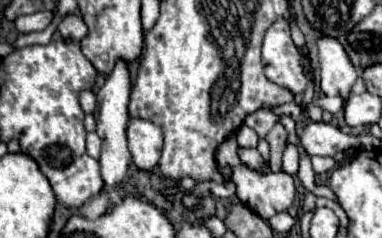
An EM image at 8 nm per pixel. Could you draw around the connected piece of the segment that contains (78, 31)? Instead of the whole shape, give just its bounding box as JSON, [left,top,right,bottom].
[58,16,88,40]

